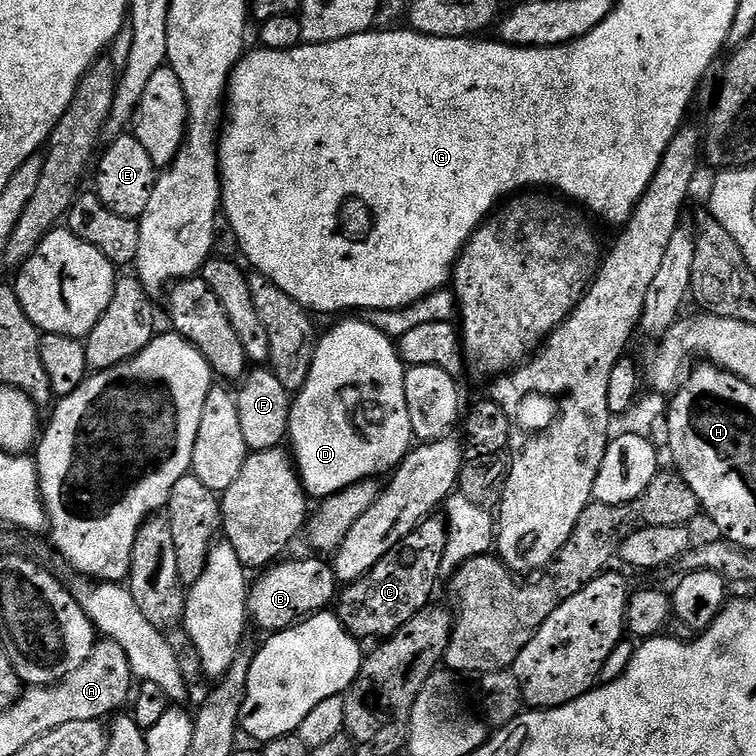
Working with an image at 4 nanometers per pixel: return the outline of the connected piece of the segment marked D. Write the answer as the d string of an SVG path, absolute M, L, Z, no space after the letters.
M344 318L341 324L336 324L328 333L321 335L316 341L316 349L314 350L314 358L310 366L310 374L306 378L303 388L295 393L292 402L292 413L290 414L290 426L288 427L288 440L292 444L291 451L294 453L295 459L298 461L298 471L300 478L304 482L304 491L312 498L323 498L333 496L336 492L346 490L350 486L354 486L363 480L380 478L380 475L391 473L400 467L405 456L408 455L414 444L412 427L410 426L410 410L406 406L406 386L404 385L404 374L406 365L400 358L397 345L394 343L393 337L388 336L382 330L378 330L367 319L364 320L348 320L352 318Z

